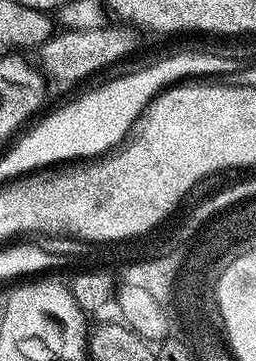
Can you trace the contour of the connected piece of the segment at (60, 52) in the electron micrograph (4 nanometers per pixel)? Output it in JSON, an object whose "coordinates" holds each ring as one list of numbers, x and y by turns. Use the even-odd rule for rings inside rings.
{"coordinates":[[106,24,103,28,95,28,91,32,62,29,37,47,35,62,52,85,54,82,59,89,65,90,68,86,91,77,96,70,105,70,108,66,115,65,120,58,127,57,136,48,137,37,138,31,128,24]]}

